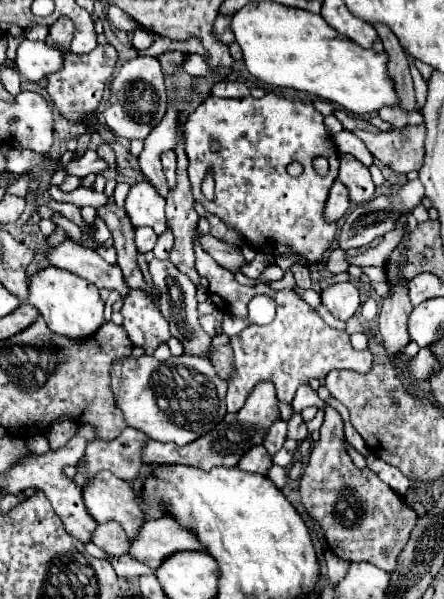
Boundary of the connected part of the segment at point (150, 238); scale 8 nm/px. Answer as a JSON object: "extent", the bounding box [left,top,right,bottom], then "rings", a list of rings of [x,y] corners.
{"extent":[136,228,158,252],"rings":[[[136,228],[136,248],[140,252],[148,252],[154,248],[158,234],[152,228]]]}

